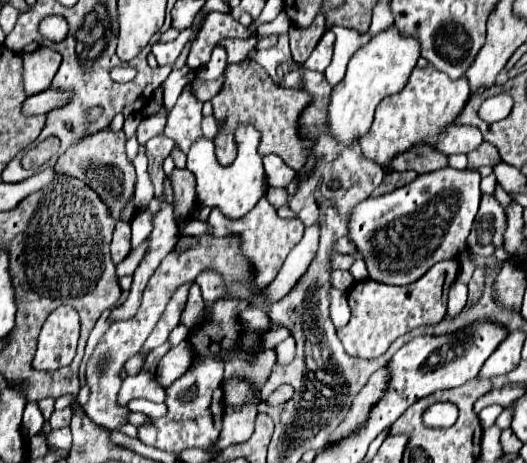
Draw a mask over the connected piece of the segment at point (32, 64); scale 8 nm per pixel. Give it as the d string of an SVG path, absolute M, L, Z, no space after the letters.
M40 46L30 54L22 54L24 92L28 96L32 96L32 94L48 90L54 74L58 72L60 60L62 60L62 56L48 46Z

